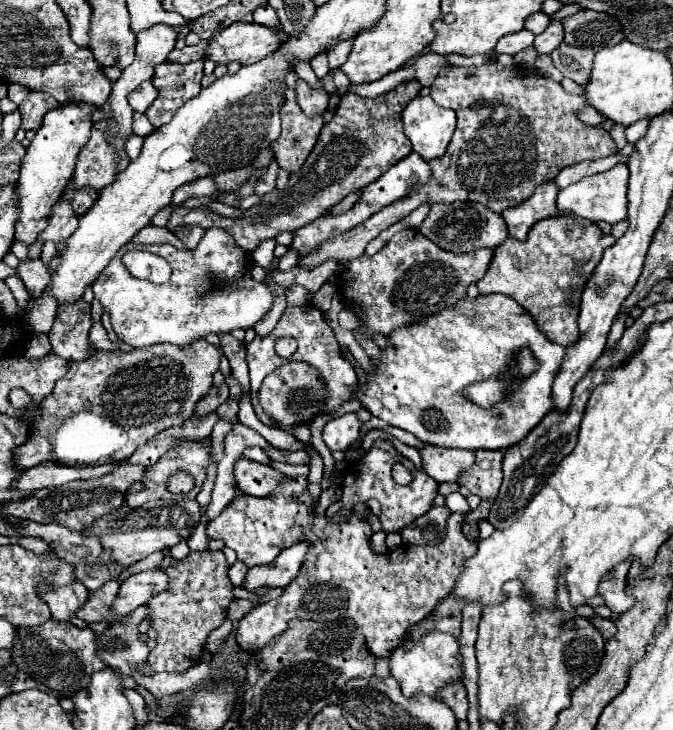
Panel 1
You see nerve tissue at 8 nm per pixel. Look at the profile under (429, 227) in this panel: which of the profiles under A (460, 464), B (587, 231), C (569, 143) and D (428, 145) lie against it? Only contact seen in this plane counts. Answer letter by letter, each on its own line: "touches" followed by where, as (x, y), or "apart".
A: apart
B: touches (502, 242)
C: touches (471, 201)
D: apart

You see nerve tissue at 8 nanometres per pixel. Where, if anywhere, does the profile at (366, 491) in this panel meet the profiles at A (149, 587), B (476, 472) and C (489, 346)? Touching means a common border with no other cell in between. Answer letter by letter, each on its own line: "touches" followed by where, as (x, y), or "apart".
A: apart
B: apart
C: apart

